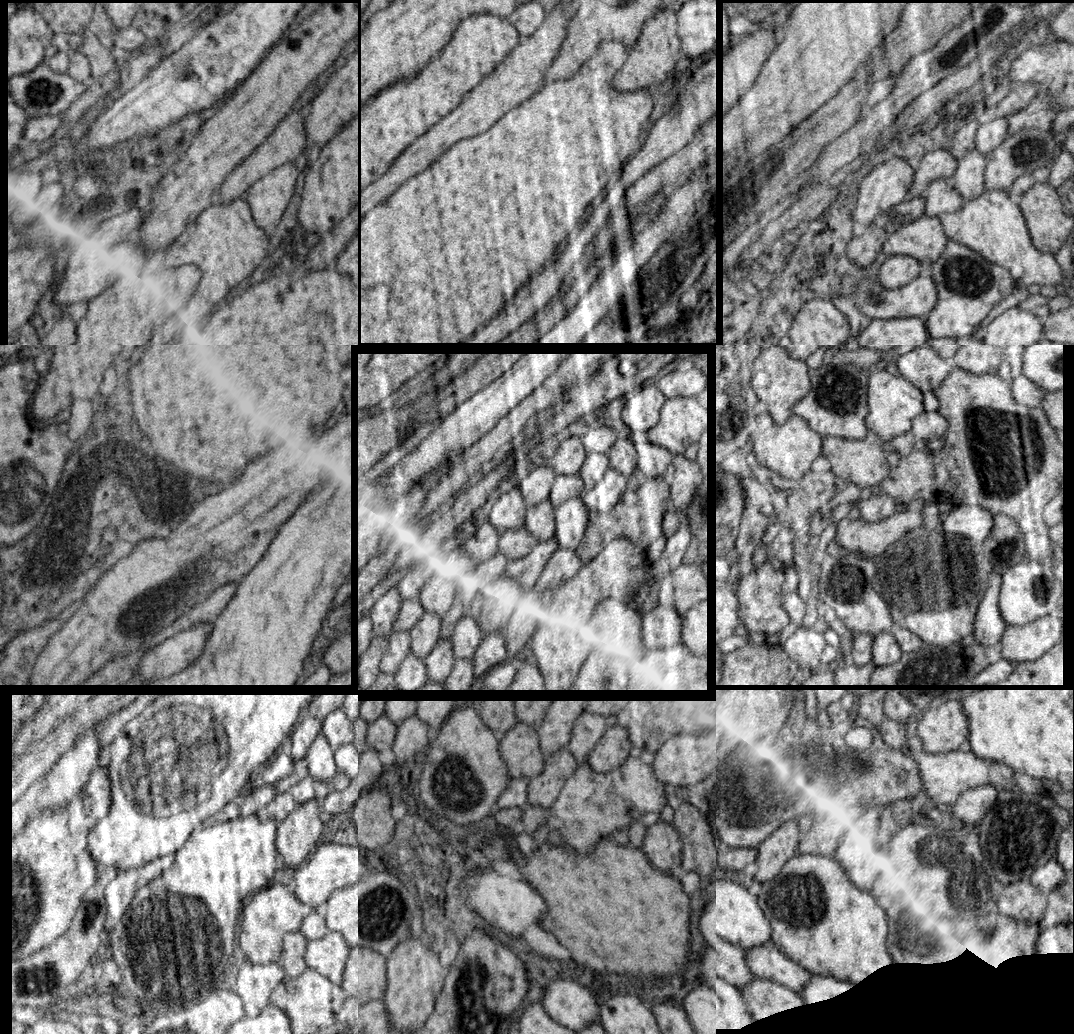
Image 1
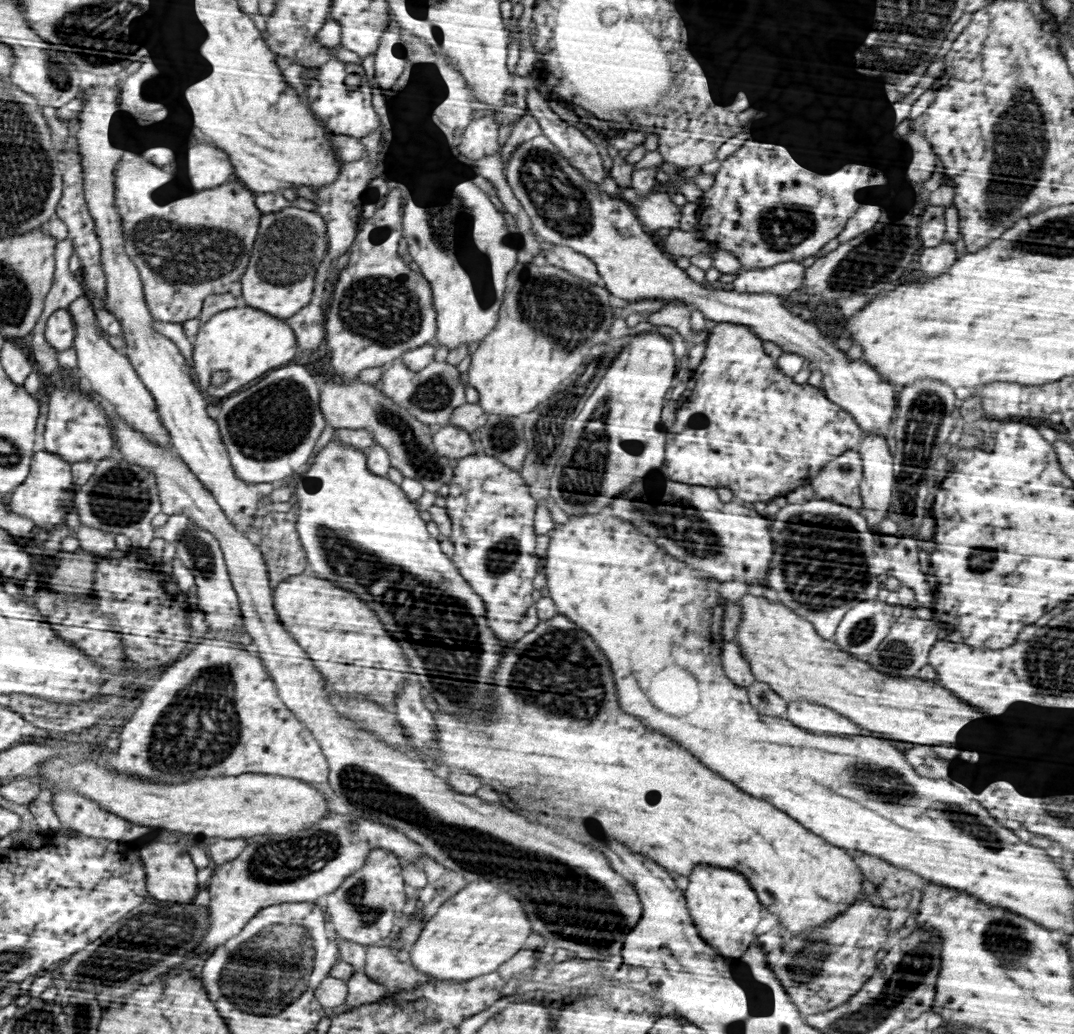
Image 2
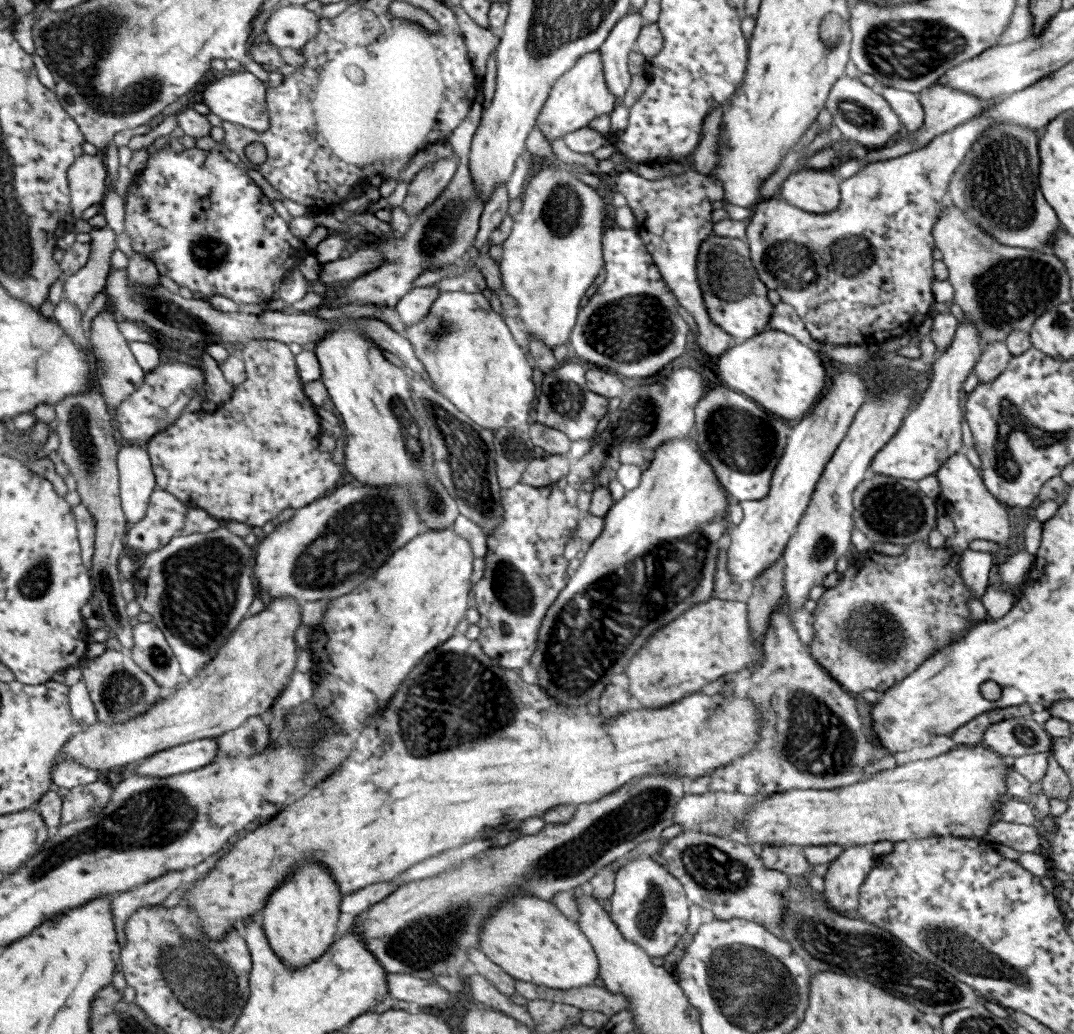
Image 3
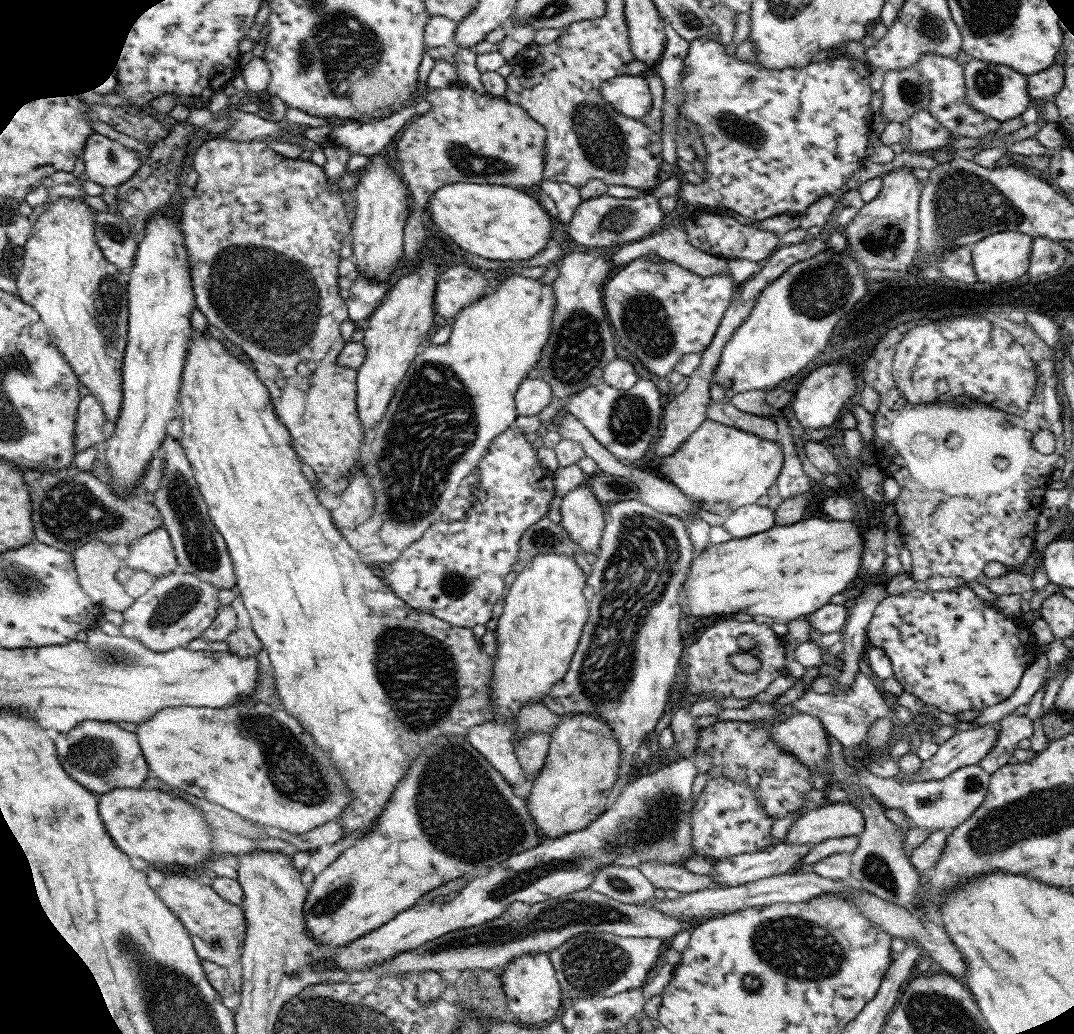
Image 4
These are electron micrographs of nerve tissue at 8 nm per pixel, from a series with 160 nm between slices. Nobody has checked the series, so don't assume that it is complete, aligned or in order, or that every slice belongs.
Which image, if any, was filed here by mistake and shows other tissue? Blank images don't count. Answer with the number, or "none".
1

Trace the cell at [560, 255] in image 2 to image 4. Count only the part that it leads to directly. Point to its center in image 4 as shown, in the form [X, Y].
[745, 519]

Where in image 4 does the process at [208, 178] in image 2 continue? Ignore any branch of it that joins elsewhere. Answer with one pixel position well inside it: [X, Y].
[628, 96]

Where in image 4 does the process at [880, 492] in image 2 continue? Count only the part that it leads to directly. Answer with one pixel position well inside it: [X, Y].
[817, 823]

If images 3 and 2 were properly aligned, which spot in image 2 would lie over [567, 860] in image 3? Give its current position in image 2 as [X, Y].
[448, 838]

